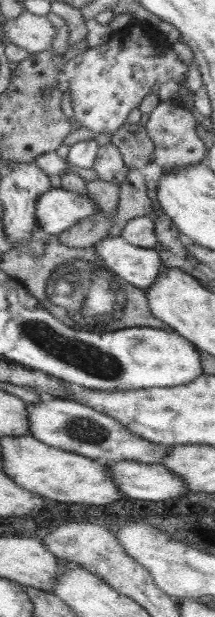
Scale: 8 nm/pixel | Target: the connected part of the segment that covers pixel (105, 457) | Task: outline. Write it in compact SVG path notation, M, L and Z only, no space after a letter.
M56 398L48 402L30 404L27 410L28 427L33 438L47 446L83 455L106 467L113 466L121 460L159 464L168 453L163 445L150 443L138 434L132 433L114 418L80 402Z

